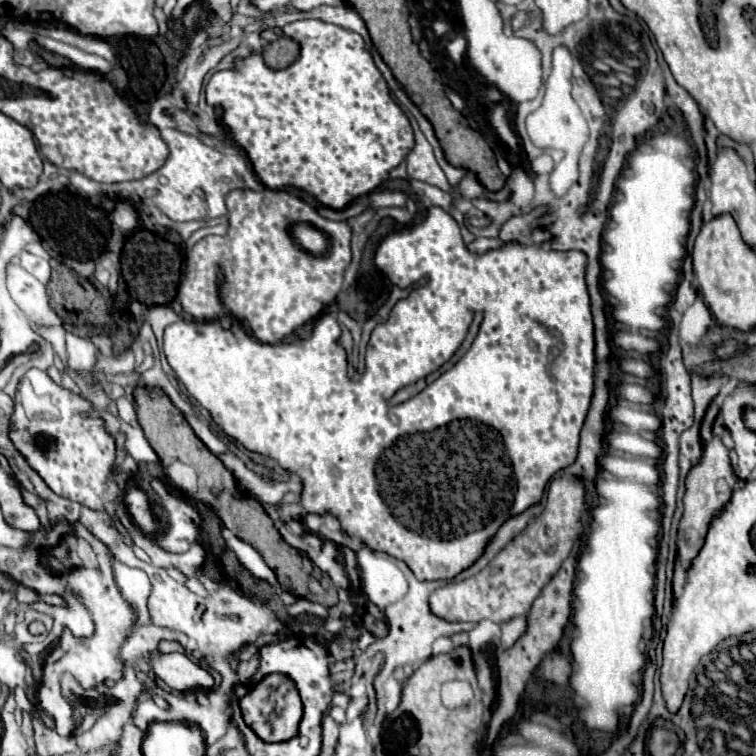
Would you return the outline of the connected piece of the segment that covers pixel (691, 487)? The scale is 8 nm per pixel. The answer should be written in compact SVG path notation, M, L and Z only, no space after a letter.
M713 438L705 452L703 452L703 460L699 466L695 466L689 476L687 476L687 492L685 492L685 498L683 498L683 504L685 504L685 512L683 512L683 518L679 522L679 534L677 534L677 554L679 554L679 560L681 560L681 566L685 570L689 570L691 562L695 560L695 556L701 552L703 544L705 544L705 536L707 536L707 530L713 522L715 516L719 516L725 506L729 504L731 500L731 494L733 494L733 486L737 482L737 476L731 468L731 460L729 460L729 452L727 448L721 444L719 438Z

